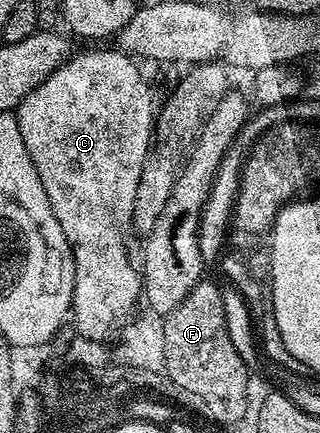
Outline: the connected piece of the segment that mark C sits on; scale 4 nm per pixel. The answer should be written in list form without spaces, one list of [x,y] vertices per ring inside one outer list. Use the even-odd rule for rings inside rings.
[[[117,48],[111,50],[86,50],[83,54],[71,53],[65,64],[56,68],[18,106],[16,117],[20,136],[24,136],[24,148],[28,148],[28,156],[32,156],[32,164],[36,172],[40,174],[40,184],[44,184],[44,192],[48,192],[48,204],[52,204],[52,212],[56,220],[60,220],[60,228],[68,240],[70,249],[74,252],[74,301],[72,303],[72,326],[79,330],[85,337],[87,343],[92,343],[95,339],[102,339],[107,330],[116,328],[118,322],[123,320],[124,313],[128,312],[129,306],[134,306],[134,294],[142,285],[142,276],[135,266],[135,255],[132,253],[132,227],[134,225],[134,205],[136,204],[136,184],[140,184],[140,172],[144,168],[146,158],[150,154],[152,145],[152,135],[154,123],[156,121],[156,102],[150,95],[150,86],[146,83],[144,75],[138,71],[138,66],[133,57],[123,54]]]

